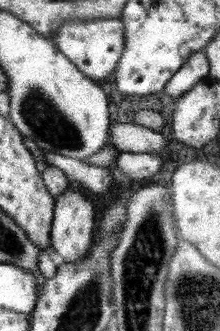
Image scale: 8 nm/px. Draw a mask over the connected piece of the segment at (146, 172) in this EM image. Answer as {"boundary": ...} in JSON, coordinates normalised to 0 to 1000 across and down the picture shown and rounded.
{"boundary":[[[545,459],[514,502],[518,520],[545,517],[600,547],[659,547],[691,541],[723,523],[741,498],[732,459],[668,459],[664,465],[609,465]]]}

